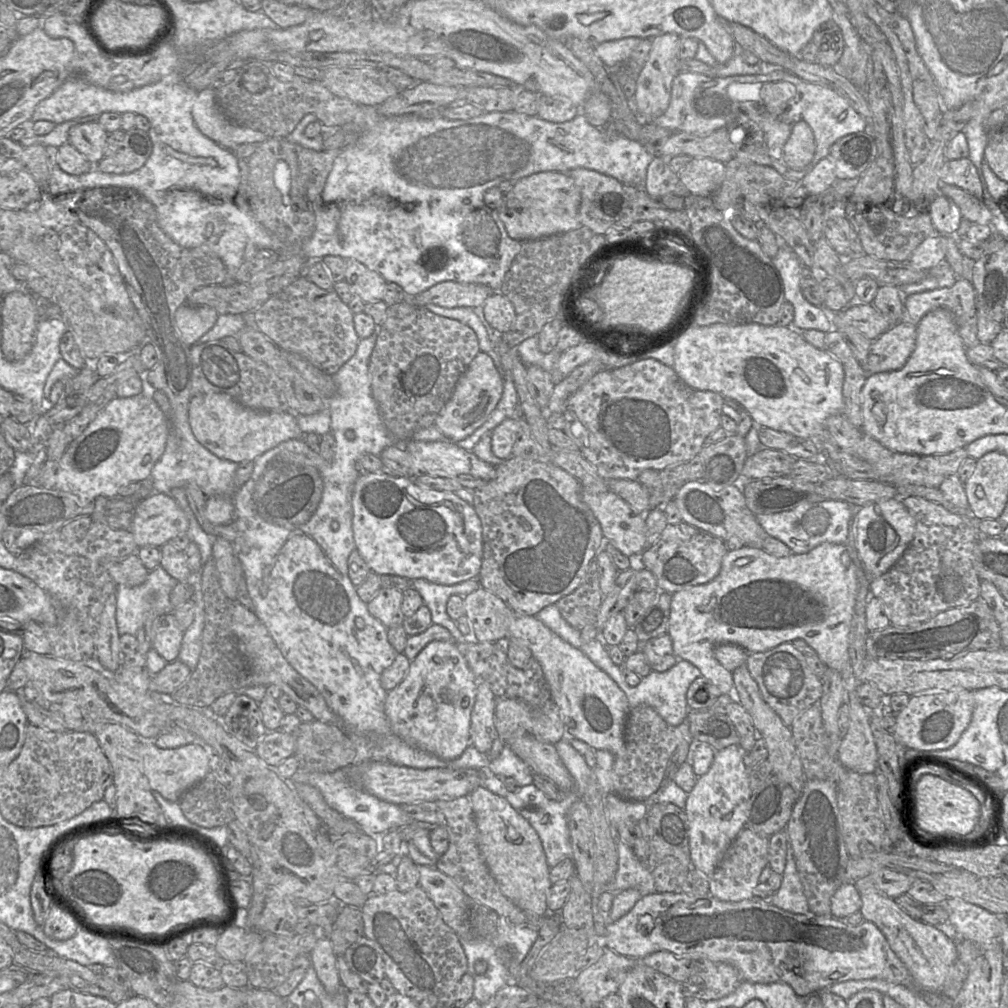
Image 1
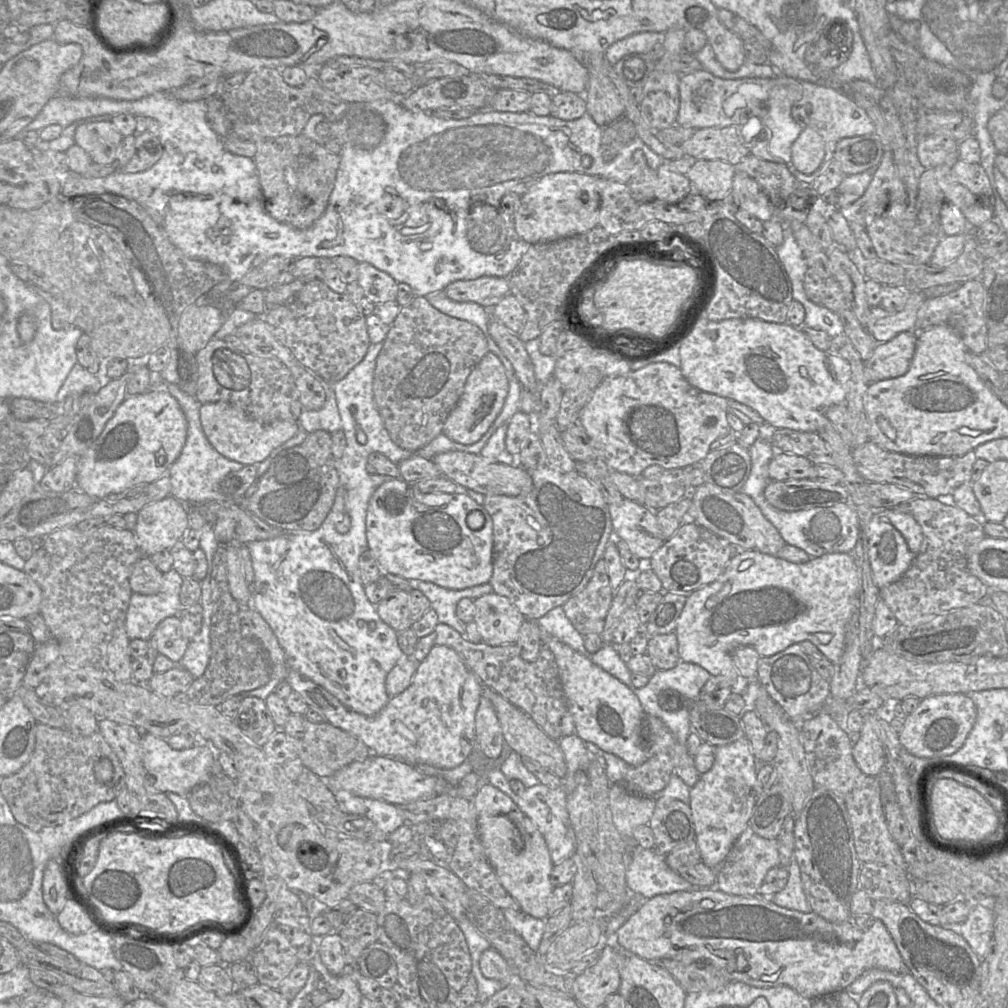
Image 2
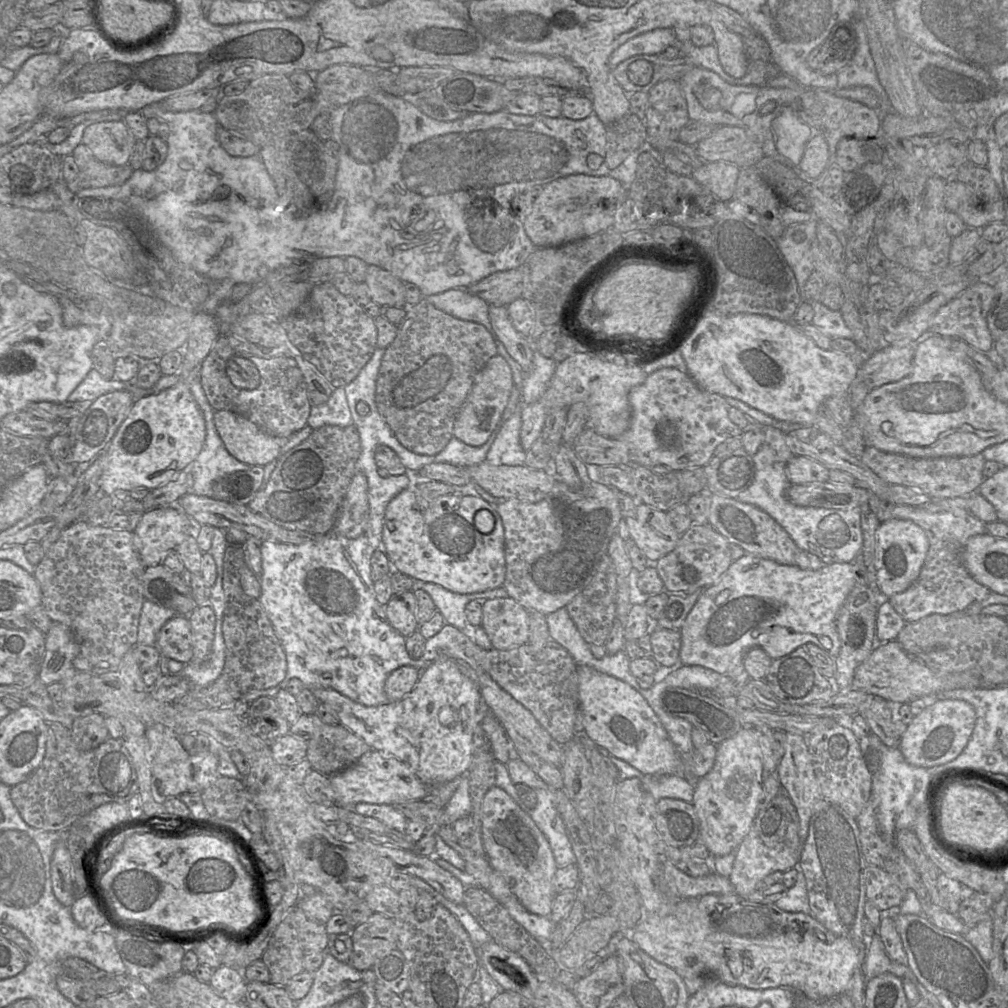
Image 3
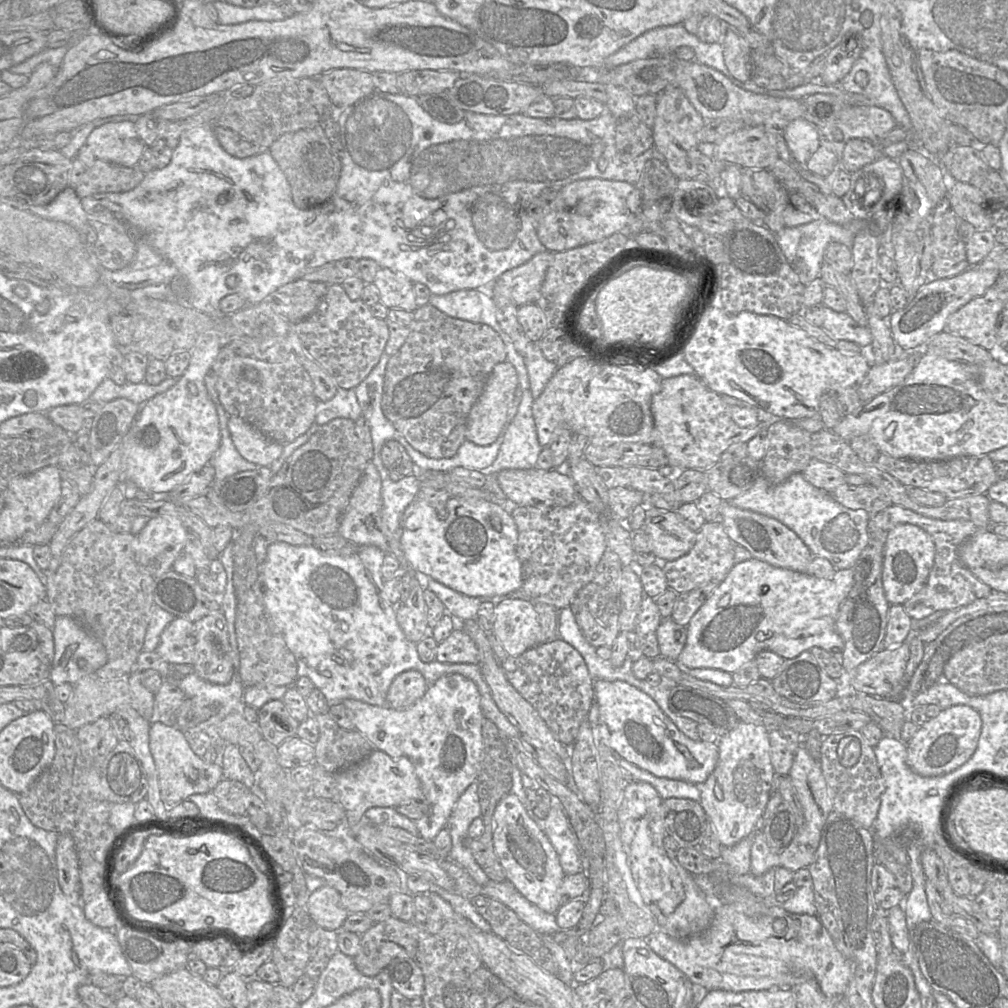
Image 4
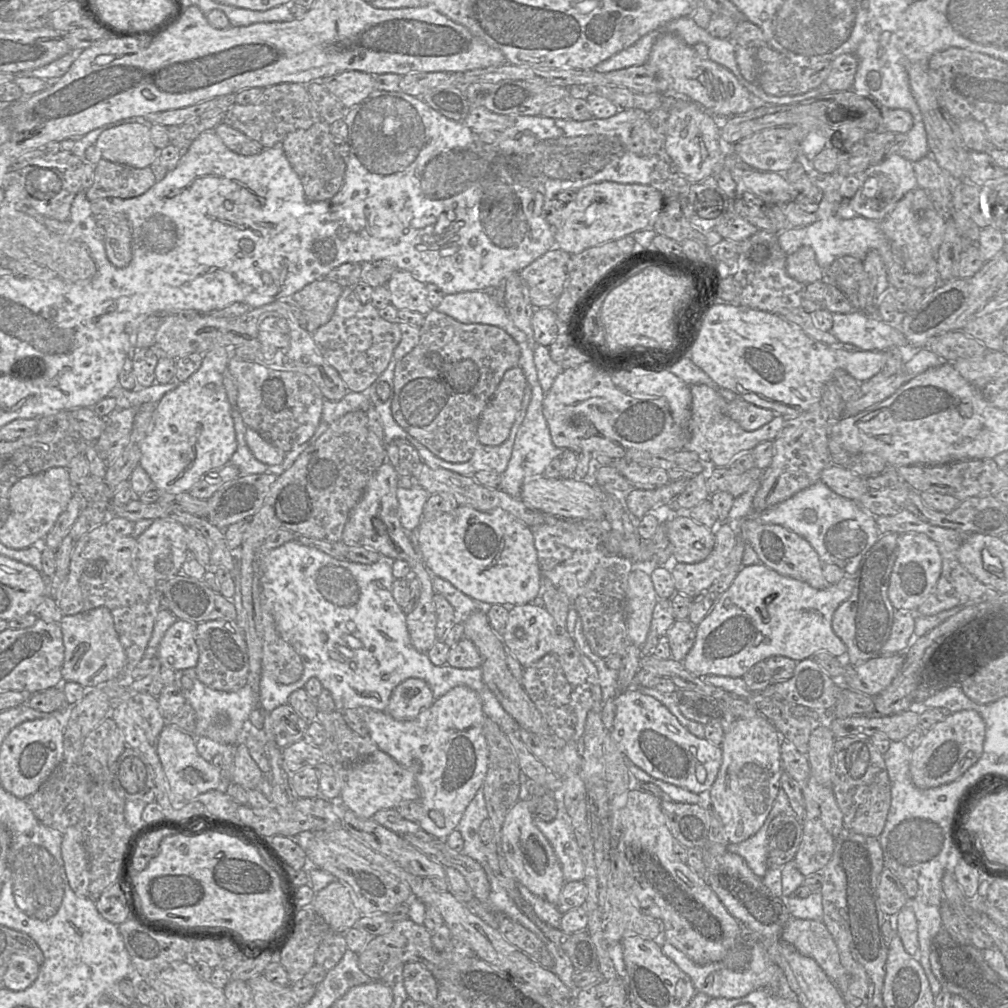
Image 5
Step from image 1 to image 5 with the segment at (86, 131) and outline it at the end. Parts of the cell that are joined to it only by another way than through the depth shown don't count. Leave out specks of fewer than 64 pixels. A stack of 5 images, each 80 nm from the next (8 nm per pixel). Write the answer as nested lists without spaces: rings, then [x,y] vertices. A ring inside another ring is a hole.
[[[128,123],[104,130],[95,145],[100,149],[102,158],[121,165],[147,168],[158,156],[159,150],[152,142],[150,125]]]

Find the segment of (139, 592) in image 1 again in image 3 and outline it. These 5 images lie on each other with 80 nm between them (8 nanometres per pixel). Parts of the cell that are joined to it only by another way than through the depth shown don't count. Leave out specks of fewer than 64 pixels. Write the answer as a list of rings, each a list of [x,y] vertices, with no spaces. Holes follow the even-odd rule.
[[[145,600],[139,618],[138,643],[155,646],[157,636],[163,625],[177,612],[170,608],[159,606],[149,600]]]

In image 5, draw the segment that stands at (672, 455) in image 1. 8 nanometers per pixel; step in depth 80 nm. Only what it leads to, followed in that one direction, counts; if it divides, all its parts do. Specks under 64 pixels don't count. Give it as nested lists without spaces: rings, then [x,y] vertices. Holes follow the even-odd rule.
[[[694,384],[690,385],[690,391],[689,440],[683,450],[697,453],[710,467],[725,467],[740,453],[752,451],[761,442],[773,441],[784,425],[785,418],[776,415],[761,428],[745,431],[730,417],[728,402],[716,390],[704,384]]]

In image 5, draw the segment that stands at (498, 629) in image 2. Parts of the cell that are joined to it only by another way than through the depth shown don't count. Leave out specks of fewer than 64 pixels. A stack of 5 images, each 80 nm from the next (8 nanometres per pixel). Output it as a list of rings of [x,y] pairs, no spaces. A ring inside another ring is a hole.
[[[534,602],[509,606],[508,619],[501,639],[507,650],[524,668],[533,665],[548,653],[564,653],[576,647],[567,629],[560,628],[544,606]]]

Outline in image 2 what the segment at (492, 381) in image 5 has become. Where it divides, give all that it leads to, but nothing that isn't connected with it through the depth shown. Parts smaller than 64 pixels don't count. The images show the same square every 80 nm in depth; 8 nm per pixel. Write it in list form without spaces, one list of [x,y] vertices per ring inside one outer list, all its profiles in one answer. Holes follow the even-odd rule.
[[[416,296],[410,304],[401,307],[382,343],[373,379],[374,402],[392,441],[415,453],[442,434],[448,416],[463,393],[468,376],[488,352],[487,339],[478,326],[443,314],[426,297]]]

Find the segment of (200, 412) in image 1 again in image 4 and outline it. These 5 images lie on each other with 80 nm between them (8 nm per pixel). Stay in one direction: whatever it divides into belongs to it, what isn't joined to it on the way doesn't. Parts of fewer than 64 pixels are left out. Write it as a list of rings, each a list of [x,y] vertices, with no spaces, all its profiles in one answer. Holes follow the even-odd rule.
[[[238,416],[229,417],[228,429],[235,448],[249,462],[269,467],[282,454],[282,444],[270,440]]]

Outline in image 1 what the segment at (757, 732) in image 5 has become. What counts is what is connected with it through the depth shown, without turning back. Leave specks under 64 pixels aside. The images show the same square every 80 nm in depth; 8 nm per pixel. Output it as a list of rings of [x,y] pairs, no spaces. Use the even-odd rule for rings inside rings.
[[[740,745],[716,751],[708,772],[697,778],[687,796],[684,811],[689,824],[689,855],[692,868],[708,877],[714,874],[729,846],[746,825],[750,783],[744,756],[745,751]]]

